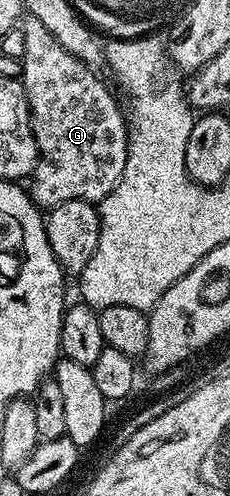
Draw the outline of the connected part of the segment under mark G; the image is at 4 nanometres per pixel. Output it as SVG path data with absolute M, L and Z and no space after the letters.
M23 17L20 28L24 32L22 87L30 105L39 156L32 175L34 187L29 187L28 193L39 208L59 206L64 200L101 203L124 172L128 122L123 107L118 107L115 91L110 91L91 67L72 56L40 20Z

